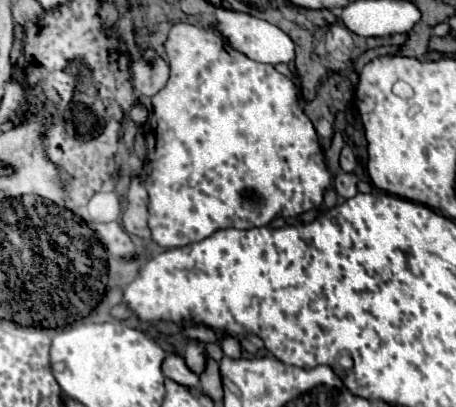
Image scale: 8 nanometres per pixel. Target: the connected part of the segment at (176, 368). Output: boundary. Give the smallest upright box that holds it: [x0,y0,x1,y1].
[162,354,200,388]

